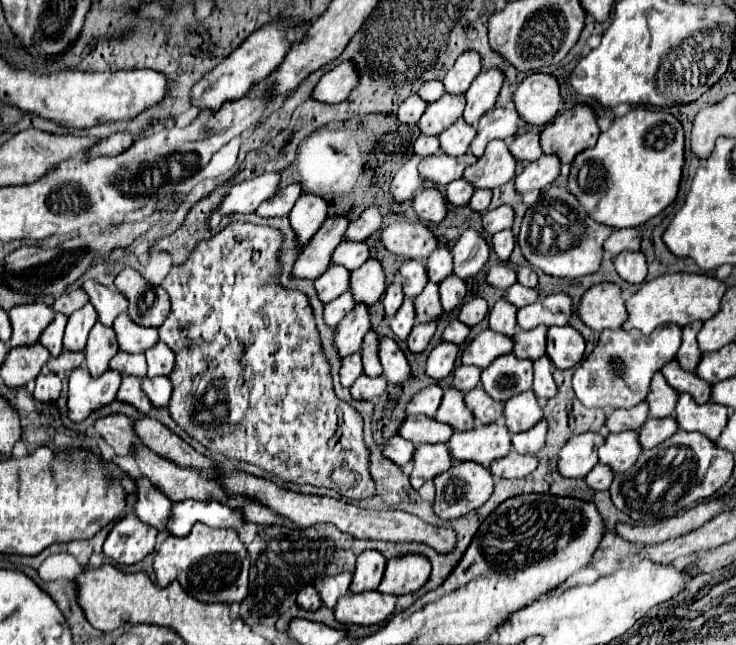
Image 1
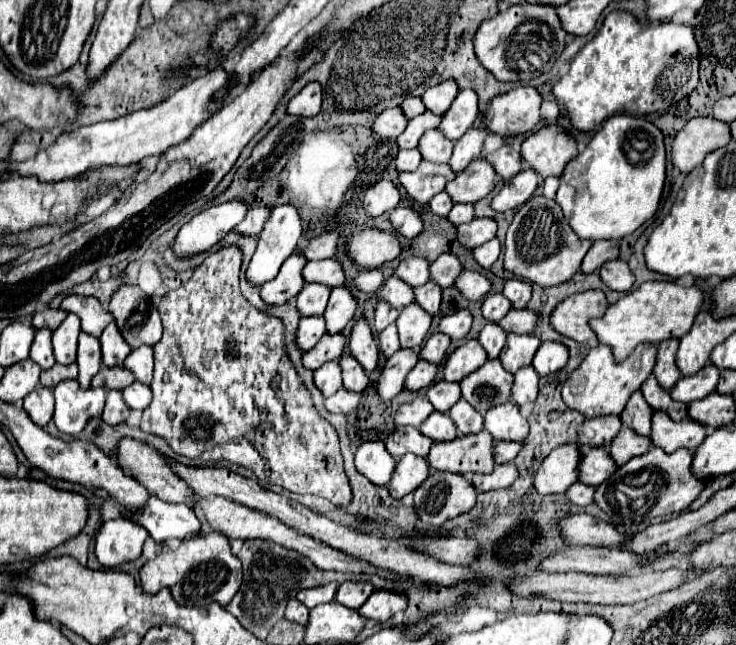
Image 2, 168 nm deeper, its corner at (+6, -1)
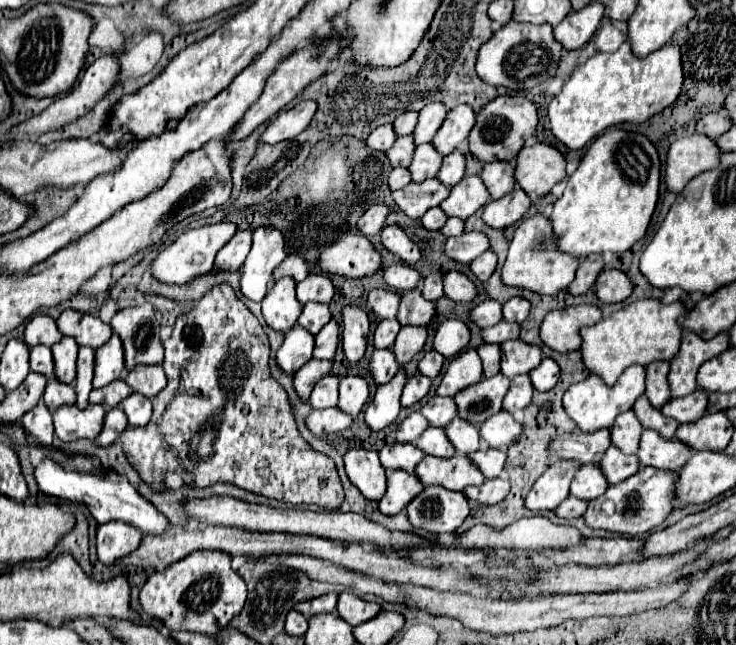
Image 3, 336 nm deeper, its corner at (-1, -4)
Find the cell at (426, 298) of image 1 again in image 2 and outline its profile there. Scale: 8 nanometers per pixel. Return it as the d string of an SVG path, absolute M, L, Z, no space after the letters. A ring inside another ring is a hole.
M414 302L408 304L396 320L396 328L398 328L398 336L400 336L400 348L418 350L424 344L424 338L430 330L430 322L432 322L432 316L426 314L426 310L422 310Z

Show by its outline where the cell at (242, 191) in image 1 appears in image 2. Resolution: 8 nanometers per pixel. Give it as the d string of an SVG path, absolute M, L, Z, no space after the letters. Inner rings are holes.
M242 200L212 206L186 222L172 246L176 258L192 258L218 244L236 224L244 220L248 206Z

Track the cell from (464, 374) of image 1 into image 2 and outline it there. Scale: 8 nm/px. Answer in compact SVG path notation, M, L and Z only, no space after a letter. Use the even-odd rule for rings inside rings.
M438 380L428 388L426 396L436 412L448 412L450 406L454 406L454 402L460 400L460 386L458 382Z

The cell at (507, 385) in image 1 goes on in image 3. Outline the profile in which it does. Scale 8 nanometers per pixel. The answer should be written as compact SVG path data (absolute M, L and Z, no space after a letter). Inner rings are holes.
M497 373L493 377L483 377L481 381L465 387L461 393L455 395L459 417L471 421L473 425L481 425L491 415L503 409L503 397L509 391L511 381Z

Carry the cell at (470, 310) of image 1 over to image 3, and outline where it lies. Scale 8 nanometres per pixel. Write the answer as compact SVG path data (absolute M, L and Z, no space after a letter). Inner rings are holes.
M447 319L439 325L439 329L435 333L433 349L437 349L447 359L451 359L467 347L469 339L471 339L471 331L463 321Z

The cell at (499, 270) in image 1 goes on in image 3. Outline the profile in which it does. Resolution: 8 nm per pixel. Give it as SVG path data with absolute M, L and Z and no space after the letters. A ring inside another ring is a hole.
M449 271L445 273L445 295L457 303L471 303L479 291L465 273Z

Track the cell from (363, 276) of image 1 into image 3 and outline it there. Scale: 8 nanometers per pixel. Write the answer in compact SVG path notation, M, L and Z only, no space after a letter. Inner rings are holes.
M331 319L317 335L315 335L315 351L313 357L315 359L333 359L337 345L339 345L339 337L341 337L341 325L337 323L337 319Z

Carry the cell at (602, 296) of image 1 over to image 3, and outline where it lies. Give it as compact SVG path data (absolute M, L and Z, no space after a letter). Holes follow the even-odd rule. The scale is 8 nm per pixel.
M577 305L547 313L541 323L541 339L555 351L577 351L581 349L579 329L585 325L595 325L603 319L597 305Z

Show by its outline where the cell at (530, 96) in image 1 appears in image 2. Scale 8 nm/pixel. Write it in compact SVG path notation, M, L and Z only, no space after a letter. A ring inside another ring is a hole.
M514 88L492 98L484 112L484 124L492 134L502 138L530 132L540 122L540 104L542 96L534 88Z

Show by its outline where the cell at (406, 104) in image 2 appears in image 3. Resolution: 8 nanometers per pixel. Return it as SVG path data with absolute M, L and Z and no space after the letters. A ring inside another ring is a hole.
M405 111L393 121L397 135L409 135L417 127L417 111Z

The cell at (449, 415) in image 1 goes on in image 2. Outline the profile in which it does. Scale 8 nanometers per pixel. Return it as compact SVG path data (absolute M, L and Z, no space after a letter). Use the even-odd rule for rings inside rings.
M432 412L420 426L420 432L428 436L434 442L448 442L458 436L458 430L454 428L454 422L450 420L448 414Z

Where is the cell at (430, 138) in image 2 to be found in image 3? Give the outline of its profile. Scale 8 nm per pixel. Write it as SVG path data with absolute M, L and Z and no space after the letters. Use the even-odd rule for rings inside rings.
M421 143L415 149L413 163L409 165L413 181L423 181L423 179L435 177L441 169L441 163L443 163L443 155L437 153L435 145L433 143Z

